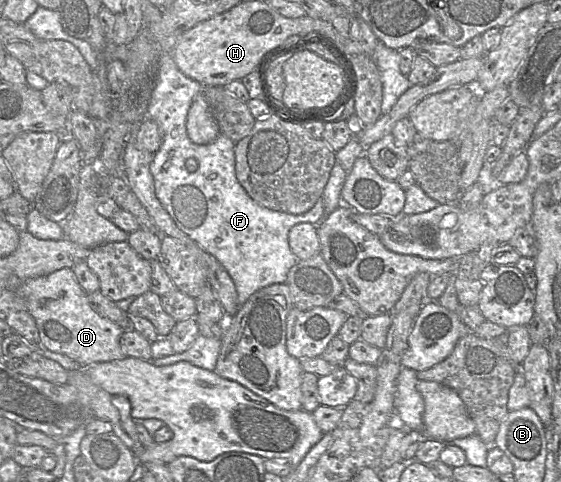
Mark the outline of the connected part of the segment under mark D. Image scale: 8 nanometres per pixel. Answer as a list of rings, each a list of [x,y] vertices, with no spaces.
[[[71,268],[29,279],[22,286],[22,298],[36,322],[40,344],[44,348],[64,354],[82,367],[123,359],[126,355],[120,337],[124,329],[95,312],[87,296]]]

